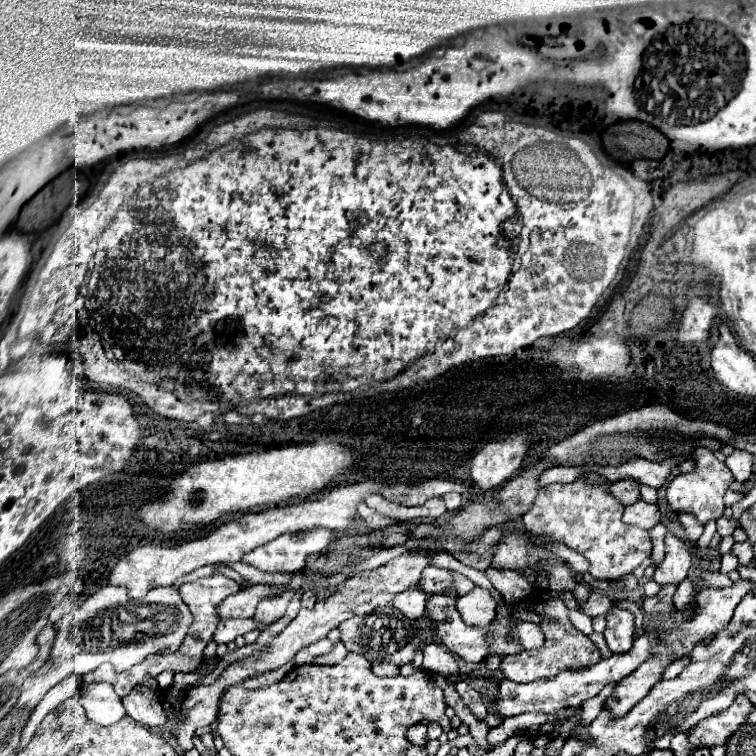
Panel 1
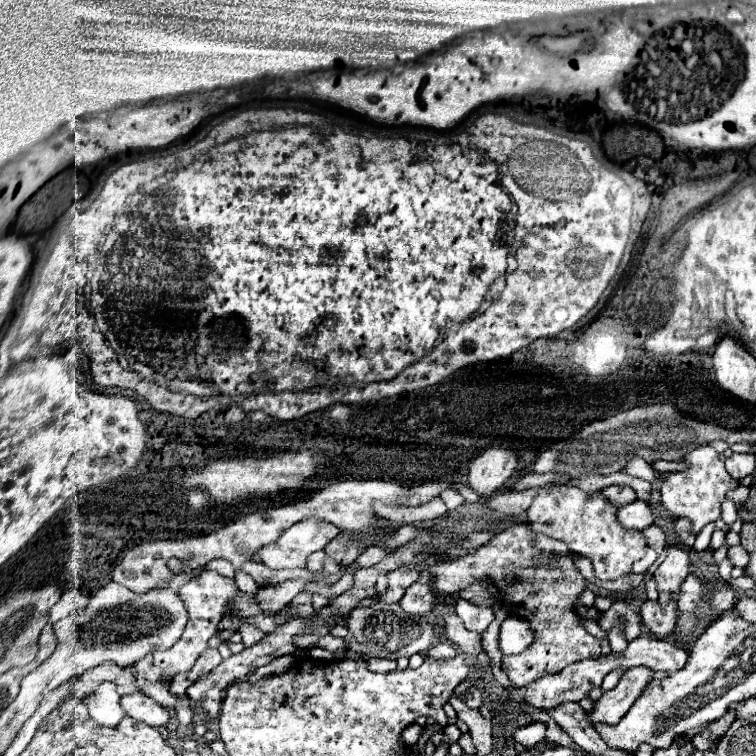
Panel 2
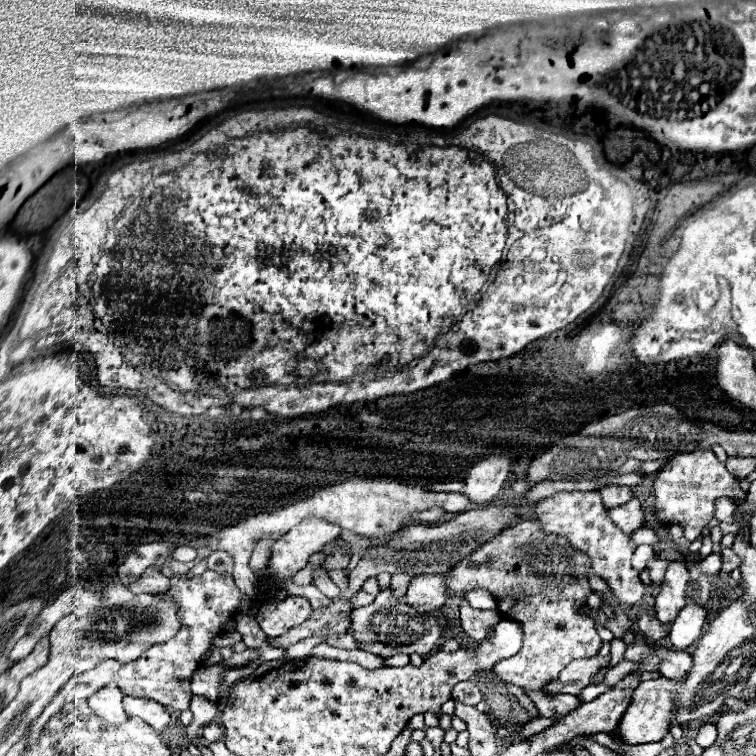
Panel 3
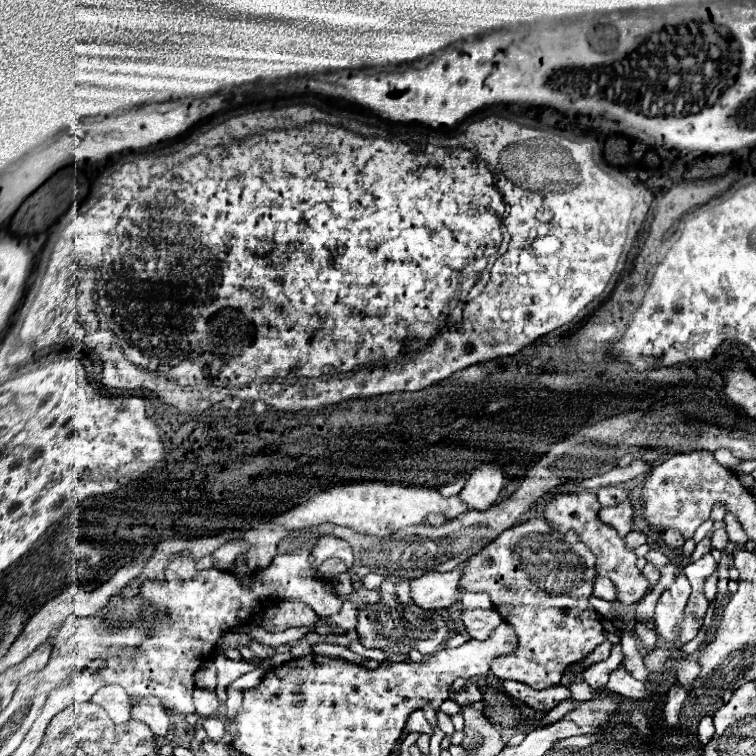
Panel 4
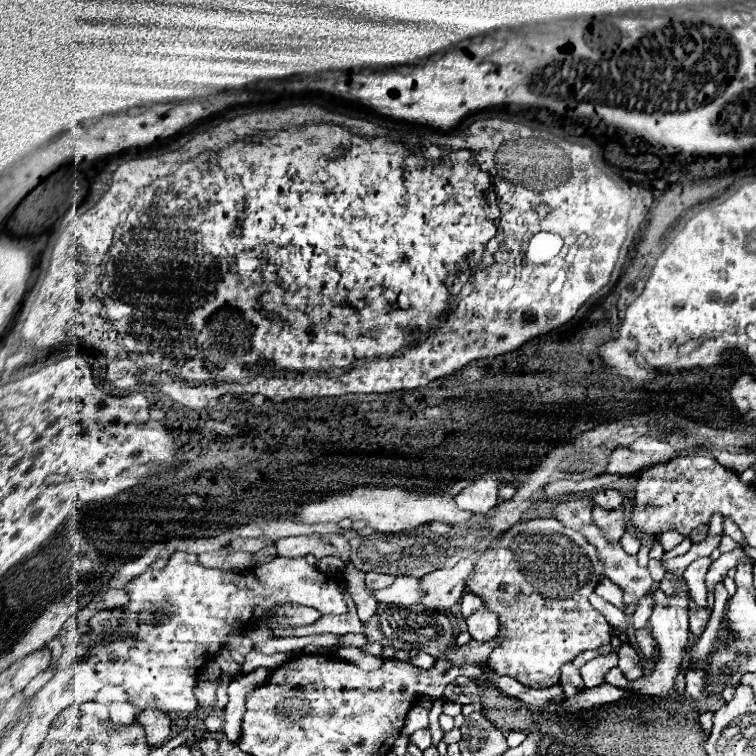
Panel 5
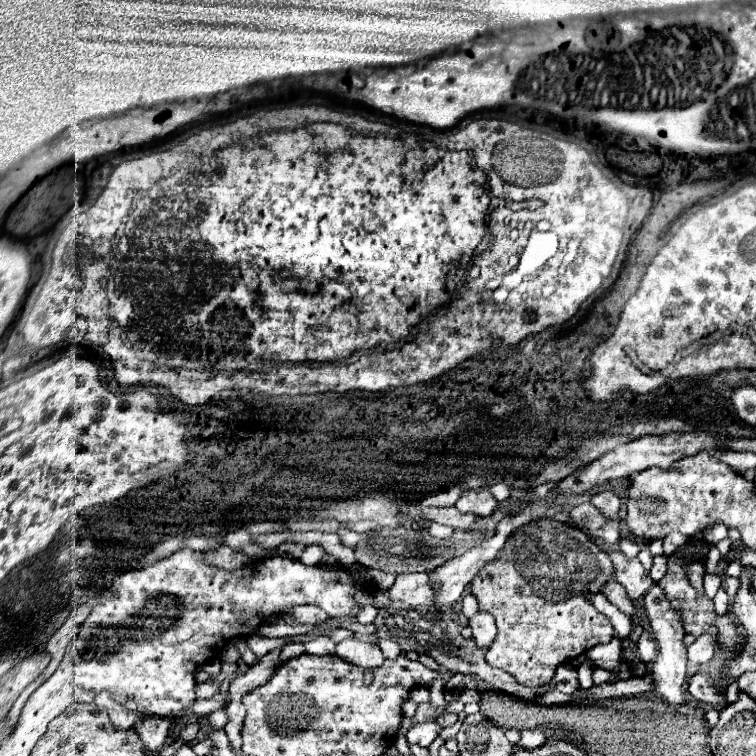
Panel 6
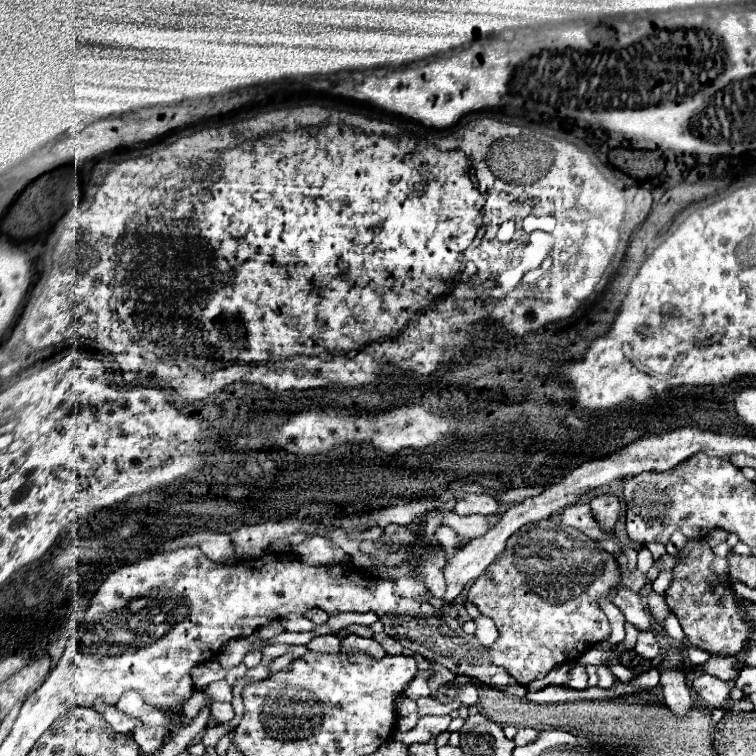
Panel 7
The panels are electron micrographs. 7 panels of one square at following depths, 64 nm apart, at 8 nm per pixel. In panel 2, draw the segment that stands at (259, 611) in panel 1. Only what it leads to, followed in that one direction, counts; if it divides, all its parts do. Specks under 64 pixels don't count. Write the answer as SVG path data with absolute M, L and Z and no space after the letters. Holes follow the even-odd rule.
M288 580L282 582L282 584L276 584L276 586L262 586L254 598L256 598L260 610L278 612L278 610L282 610L298 592L304 591L306 583L304 580Z

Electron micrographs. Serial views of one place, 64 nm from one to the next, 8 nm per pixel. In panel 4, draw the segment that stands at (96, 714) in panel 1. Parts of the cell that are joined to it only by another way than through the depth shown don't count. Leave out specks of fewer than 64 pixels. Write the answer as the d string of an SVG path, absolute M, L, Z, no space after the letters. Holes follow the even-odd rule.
M104 686L92 696L92 702L104 706L114 724L126 724L130 720L130 696L120 686Z

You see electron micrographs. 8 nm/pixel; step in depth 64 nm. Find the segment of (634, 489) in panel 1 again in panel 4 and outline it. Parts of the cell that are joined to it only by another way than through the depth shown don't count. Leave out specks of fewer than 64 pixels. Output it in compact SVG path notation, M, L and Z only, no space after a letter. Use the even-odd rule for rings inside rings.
M606 486L606 488L598 490L598 502L602 506L616 506L616 504L624 502L626 498L628 498L628 494L620 486Z

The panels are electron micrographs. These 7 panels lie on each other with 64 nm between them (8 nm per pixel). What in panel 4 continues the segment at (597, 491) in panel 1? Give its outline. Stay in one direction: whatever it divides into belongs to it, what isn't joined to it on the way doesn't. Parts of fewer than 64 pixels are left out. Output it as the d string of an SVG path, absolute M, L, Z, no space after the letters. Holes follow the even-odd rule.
M580 490L576 494L560 494L554 500L550 500L544 508L544 514L546 514L544 518L550 522L552 528L556 528L560 532L574 530L580 536L580 540L596 556L598 574L608 576L614 582L614 586L618 590L618 600L622 604L634 604L648 594L650 582L646 580L642 570L636 568L636 554L624 546L624 540L610 526L606 526L598 520L598 510L600 510L600 504L596 500L596 492L594 490Z

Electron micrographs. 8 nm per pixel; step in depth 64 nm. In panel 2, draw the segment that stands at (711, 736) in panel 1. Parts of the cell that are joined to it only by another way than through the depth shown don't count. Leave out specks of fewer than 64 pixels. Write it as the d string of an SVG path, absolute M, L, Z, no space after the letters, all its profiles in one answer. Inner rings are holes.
M726 712L720 720L716 720L716 722L712 722L712 724L708 724L708 730L712 732L712 736L714 736L714 740L718 740L724 732L726 732L726 728L728 728L728 724L732 722L732 720L736 720L736 714L732 714L732 712Z

